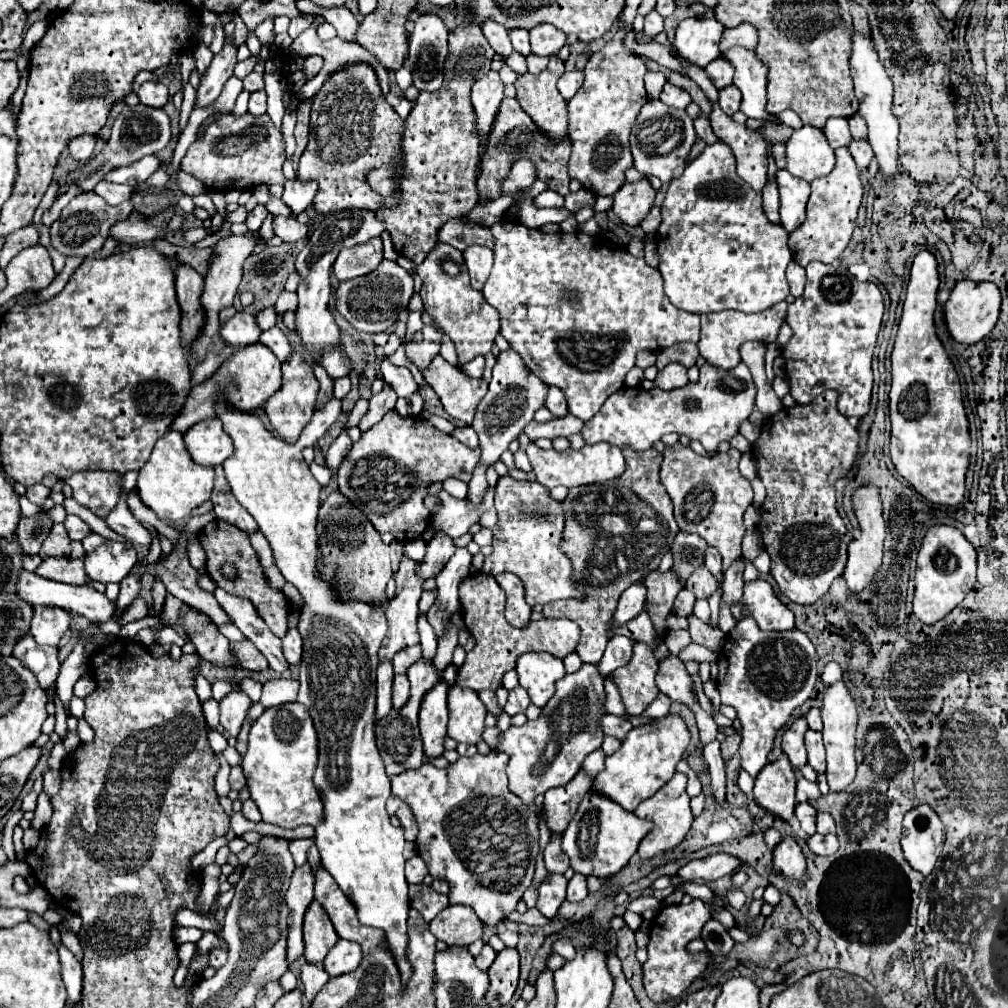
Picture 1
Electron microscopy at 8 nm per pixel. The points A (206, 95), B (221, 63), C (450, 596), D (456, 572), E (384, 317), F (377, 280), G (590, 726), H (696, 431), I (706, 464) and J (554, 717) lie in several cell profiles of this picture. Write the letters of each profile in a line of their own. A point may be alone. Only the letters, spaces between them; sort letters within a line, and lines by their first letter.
A B
C D
E F
G J
H
I

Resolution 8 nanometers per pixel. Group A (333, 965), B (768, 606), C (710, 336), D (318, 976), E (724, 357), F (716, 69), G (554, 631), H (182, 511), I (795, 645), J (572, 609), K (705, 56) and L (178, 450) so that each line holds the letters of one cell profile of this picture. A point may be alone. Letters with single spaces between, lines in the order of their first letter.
A
B
C E
D
F
G
H L
I
J
K

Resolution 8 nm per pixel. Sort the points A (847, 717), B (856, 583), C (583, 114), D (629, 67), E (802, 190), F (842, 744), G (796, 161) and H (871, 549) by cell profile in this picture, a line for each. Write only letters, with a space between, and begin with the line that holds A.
A F
B H
C D
E
G

